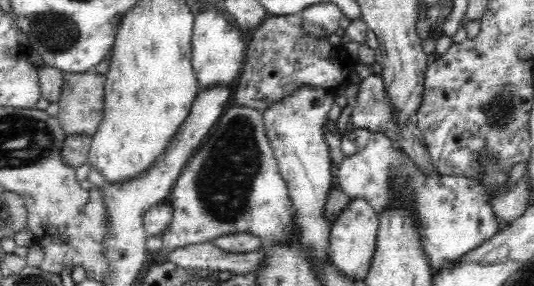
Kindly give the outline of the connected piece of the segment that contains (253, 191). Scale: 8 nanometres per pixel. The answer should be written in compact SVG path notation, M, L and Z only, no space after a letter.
M243 106L225 110L209 141L190 159L173 184L169 194L172 220L161 236L160 256L166 259L176 249L235 233L255 235L262 240L263 247L275 245L275 237L283 237L287 233L287 221L291 221L287 190L262 114Z

